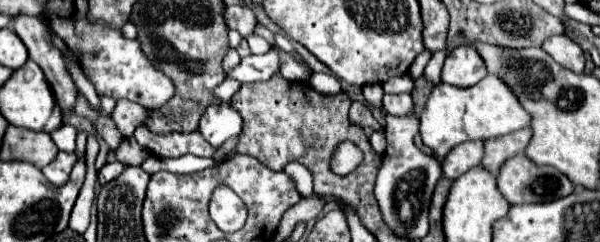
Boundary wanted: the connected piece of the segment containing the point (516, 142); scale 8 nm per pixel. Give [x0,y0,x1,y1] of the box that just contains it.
[481,128,531,174]

